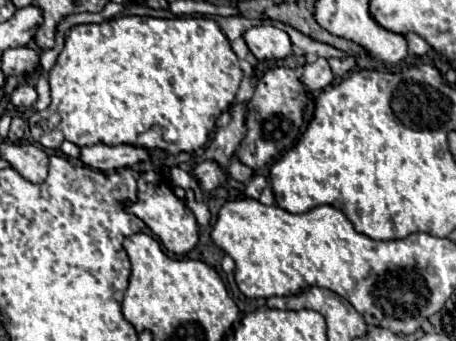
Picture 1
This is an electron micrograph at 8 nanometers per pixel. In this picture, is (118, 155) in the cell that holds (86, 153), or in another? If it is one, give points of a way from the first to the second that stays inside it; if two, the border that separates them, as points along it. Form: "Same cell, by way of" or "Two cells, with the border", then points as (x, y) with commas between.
Same cell, by way of (102, 151)

